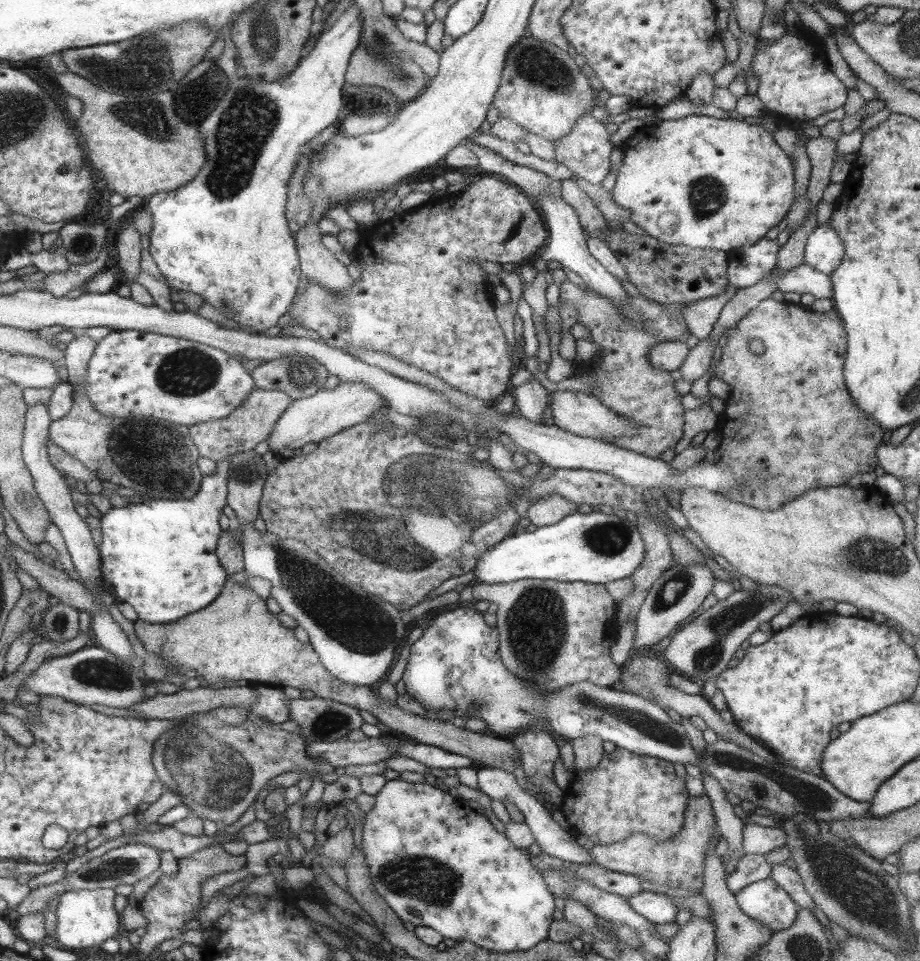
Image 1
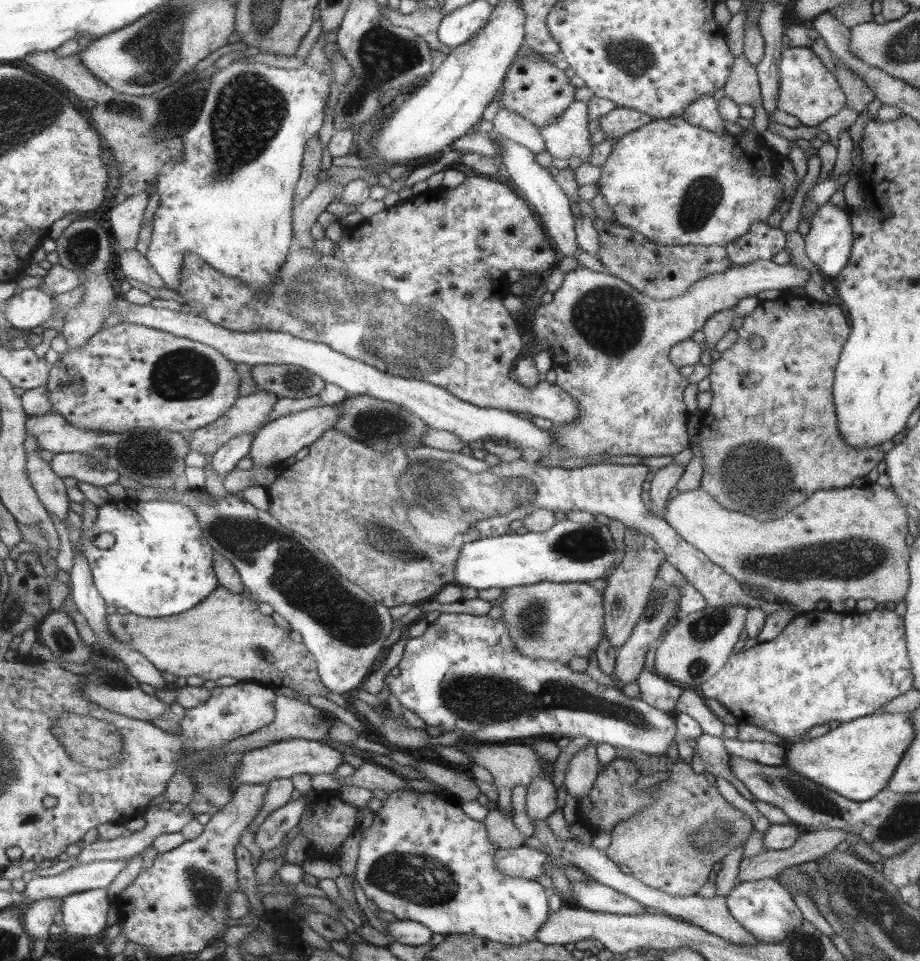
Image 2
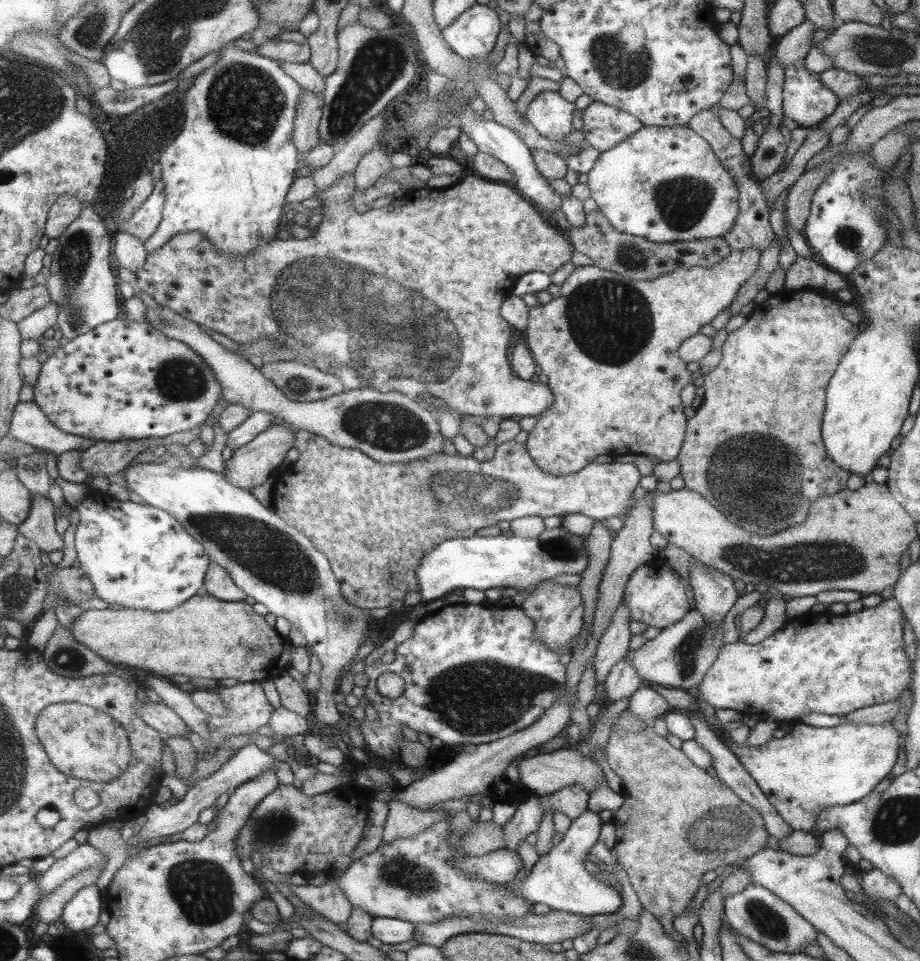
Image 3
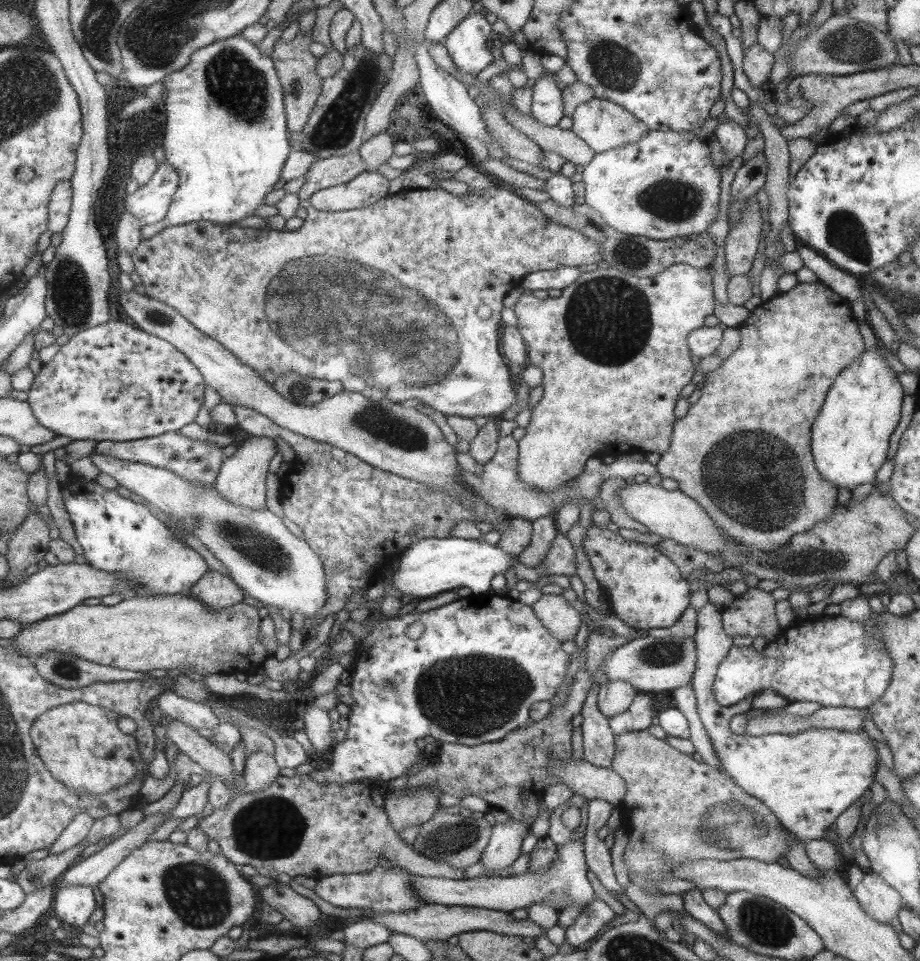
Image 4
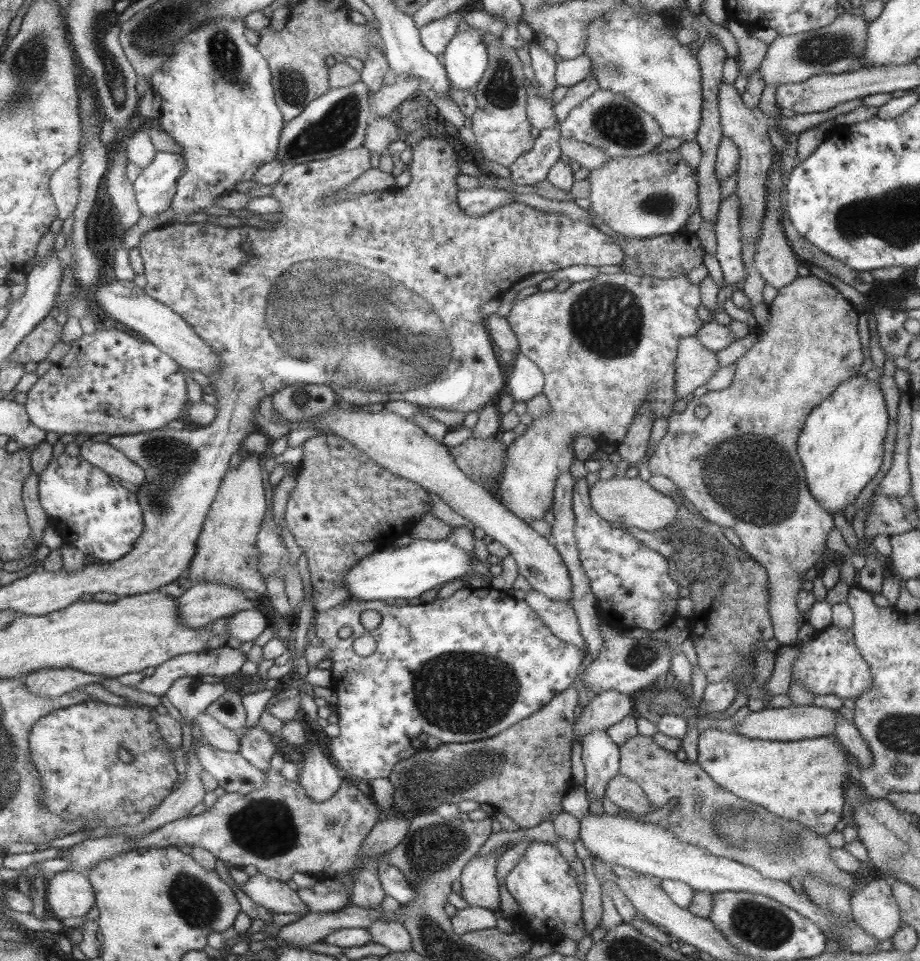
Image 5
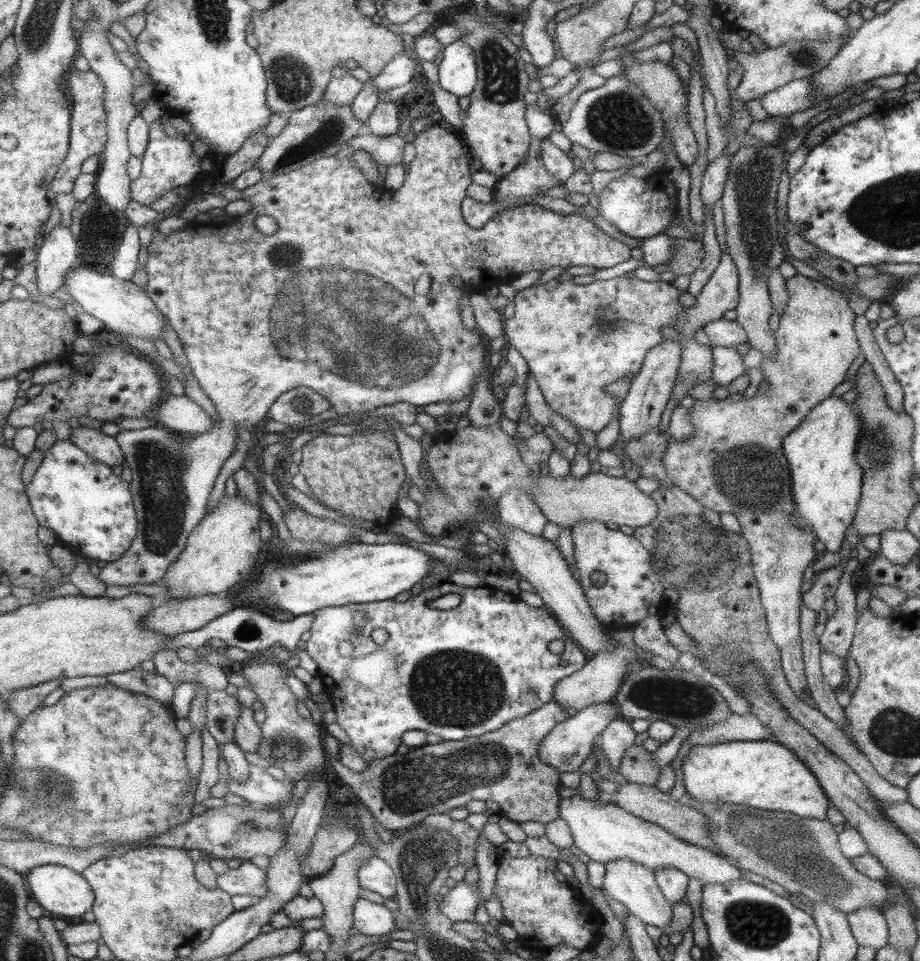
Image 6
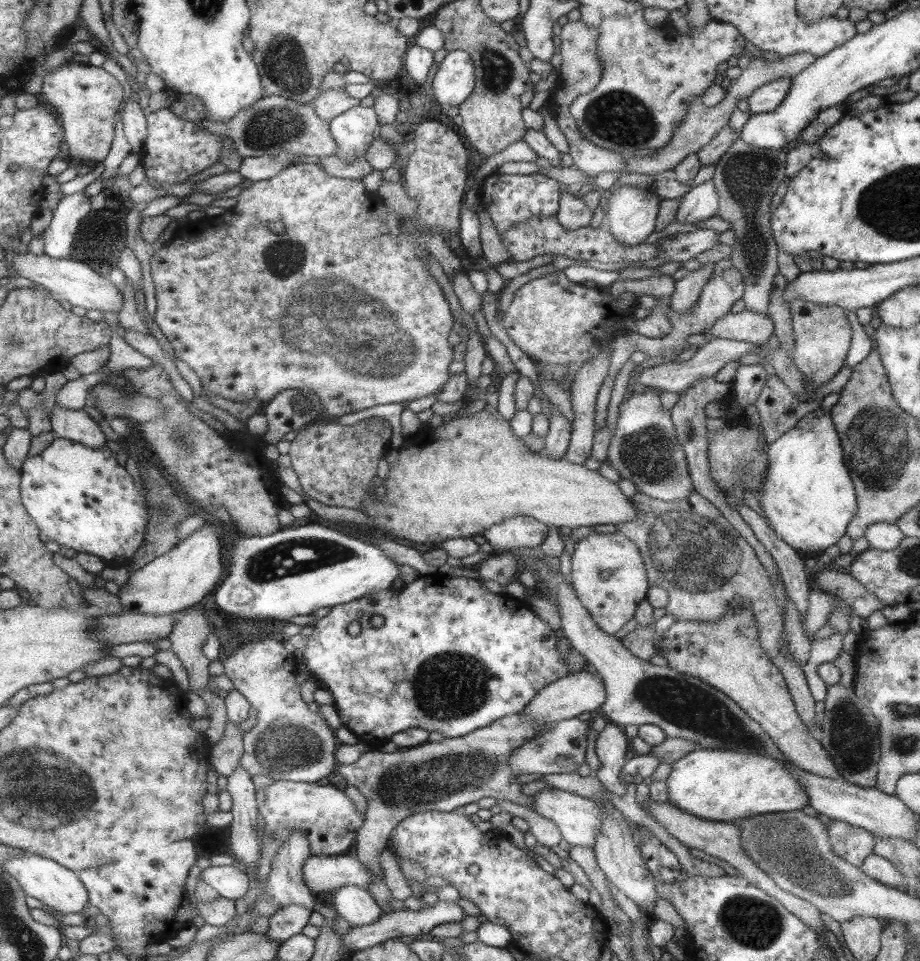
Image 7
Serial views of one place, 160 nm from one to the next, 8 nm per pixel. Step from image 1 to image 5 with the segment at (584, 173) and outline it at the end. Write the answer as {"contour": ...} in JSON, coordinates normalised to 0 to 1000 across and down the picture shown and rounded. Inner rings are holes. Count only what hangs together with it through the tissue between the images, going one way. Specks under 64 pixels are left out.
{"contour":[[[583,40],[573,44],[574,55],[576,58],[576,68],[580,73],[580,81],[586,87],[586,92],[582,94],[584,100],[593,100],[605,87],[603,87],[602,75],[604,65],[589,49],[584,45]]]}

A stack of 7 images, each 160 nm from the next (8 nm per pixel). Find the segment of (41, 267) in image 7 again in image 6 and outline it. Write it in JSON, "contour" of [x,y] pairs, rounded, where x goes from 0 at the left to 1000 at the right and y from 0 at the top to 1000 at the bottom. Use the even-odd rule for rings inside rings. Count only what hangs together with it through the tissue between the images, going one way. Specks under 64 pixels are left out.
{"contour":[[[90,276],[78,277],[71,282],[66,300],[88,318],[92,326],[110,335],[112,341],[127,347],[149,350],[162,356],[170,351],[177,354],[177,328],[173,326],[167,314],[151,302],[141,291],[129,291],[123,286],[112,286]]]}

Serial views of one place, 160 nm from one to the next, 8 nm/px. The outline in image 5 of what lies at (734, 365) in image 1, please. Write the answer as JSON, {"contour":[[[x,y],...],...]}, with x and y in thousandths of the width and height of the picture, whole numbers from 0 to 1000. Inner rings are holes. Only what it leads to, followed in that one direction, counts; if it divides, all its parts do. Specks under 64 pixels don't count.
{"contour":[[[867,286],[853,298],[850,298],[841,309],[839,316],[835,318],[836,332],[834,344],[830,345],[826,341],[821,341],[821,350],[823,355],[816,359],[814,364],[800,376],[798,390],[795,400],[779,407],[768,407],[761,413],[753,413],[751,417],[746,419],[746,424],[740,429],[730,429],[726,434],[726,444],[724,451],[718,455],[718,458],[711,466],[710,472],[703,480],[707,493],[718,493],[723,497],[727,497],[732,504],[741,512],[755,528],[755,531],[765,540],[779,547],[792,548],[804,560],[804,565],[809,573],[822,585],[825,586],[834,596],[834,616],[835,616],[835,640],[838,644],[840,664],[850,671],[863,671],[866,666],[866,656],[870,653],[870,635],[866,633],[866,619],[871,614],[871,606],[876,593],[884,590],[889,585],[893,574],[896,573],[896,565],[899,562],[899,555],[905,547],[905,538],[900,533],[897,533],[890,523],[880,515],[877,510],[876,499],[874,496],[873,484],[868,480],[868,475],[865,471],[865,456],[872,446],[873,440],[879,431],[879,428],[888,422],[893,416],[899,415],[902,410],[924,391],[928,391],[933,386],[934,381],[938,377],[935,352],[933,351],[933,325],[929,318],[925,316],[923,311],[917,310],[914,305],[898,292],[895,292],[885,286],[875,288]],[[755,422],[768,422],[770,431],[760,436],[755,433]]]}

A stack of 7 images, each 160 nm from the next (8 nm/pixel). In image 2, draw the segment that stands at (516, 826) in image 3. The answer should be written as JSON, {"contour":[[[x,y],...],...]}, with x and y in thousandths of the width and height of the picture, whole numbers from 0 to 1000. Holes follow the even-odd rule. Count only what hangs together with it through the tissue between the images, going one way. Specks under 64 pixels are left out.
{"contour":[[[599,802],[587,803],[572,821],[571,845],[575,853],[592,853],[605,841],[605,821],[599,815]]]}

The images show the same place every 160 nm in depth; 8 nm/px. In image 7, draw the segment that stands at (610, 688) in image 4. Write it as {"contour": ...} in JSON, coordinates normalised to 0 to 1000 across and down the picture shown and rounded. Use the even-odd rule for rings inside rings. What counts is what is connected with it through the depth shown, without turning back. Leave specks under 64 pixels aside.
{"contour":[[[618,747],[604,752],[603,758],[575,769],[571,774],[559,778],[550,795],[563,805],[621,804],[636,791],[636,769],[642,751],[632,751]]]}

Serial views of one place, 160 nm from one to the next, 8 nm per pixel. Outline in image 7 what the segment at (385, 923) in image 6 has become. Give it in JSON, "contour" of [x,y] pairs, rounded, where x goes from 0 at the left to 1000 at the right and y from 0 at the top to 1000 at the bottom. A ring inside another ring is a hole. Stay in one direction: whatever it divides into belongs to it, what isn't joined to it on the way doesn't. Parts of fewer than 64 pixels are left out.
{"contour":[[[374,920],[362,928],[361,945],[365,953],[385,964],[407,960],[415,951],[413,943],[397,924]]]}

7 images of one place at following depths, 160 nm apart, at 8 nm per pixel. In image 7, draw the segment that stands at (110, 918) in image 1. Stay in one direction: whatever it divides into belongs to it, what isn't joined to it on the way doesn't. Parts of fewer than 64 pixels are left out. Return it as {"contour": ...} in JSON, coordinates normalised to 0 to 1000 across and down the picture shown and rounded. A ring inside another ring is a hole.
{"contour":[[[36,888],[8,894],[2,899],[24,920],[25,926],[45,940],[48,940],[64,950],[90,949],[90,941],[96,939],[96,928],[92,921],[79,906],[64,896],[49,893]]]}

